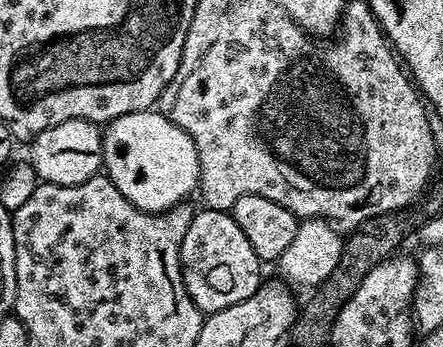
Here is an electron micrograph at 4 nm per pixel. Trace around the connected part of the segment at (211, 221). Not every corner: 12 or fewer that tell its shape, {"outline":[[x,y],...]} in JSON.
{"outline":[[200,208],[180,241],[205,315],[254,296],[260,258],[231,213]]}

